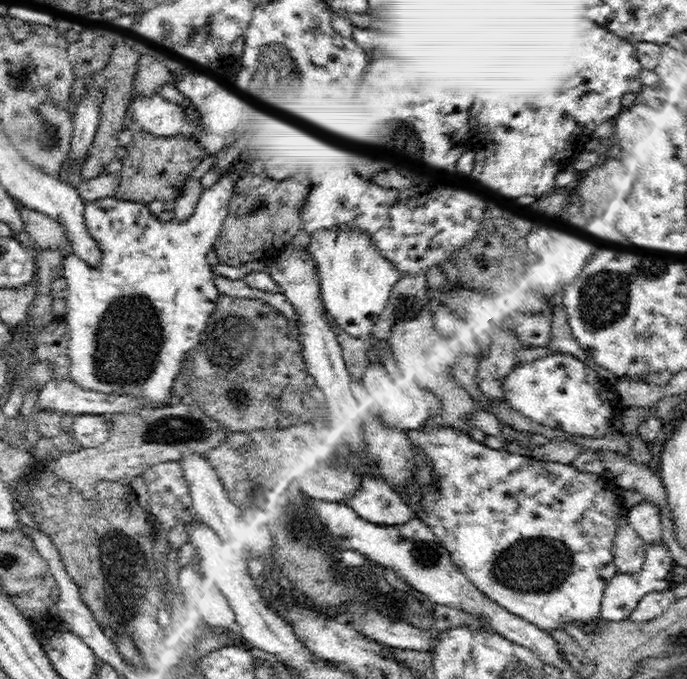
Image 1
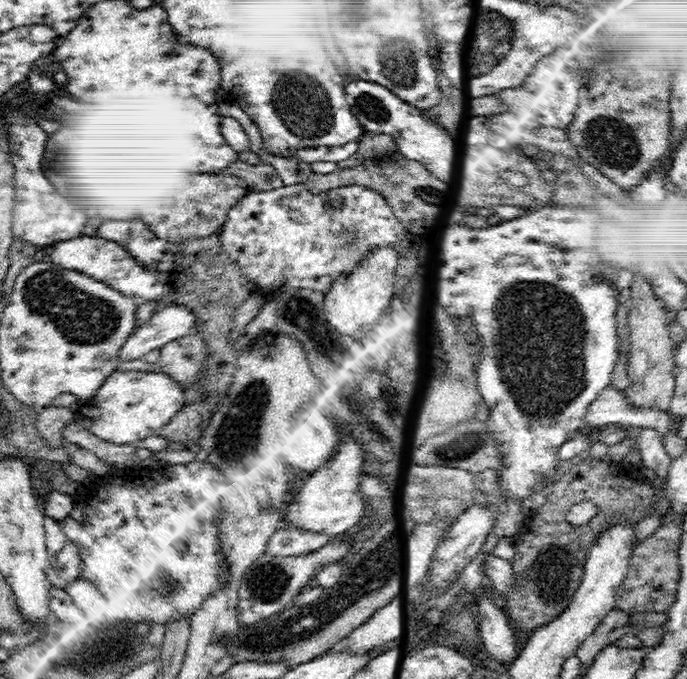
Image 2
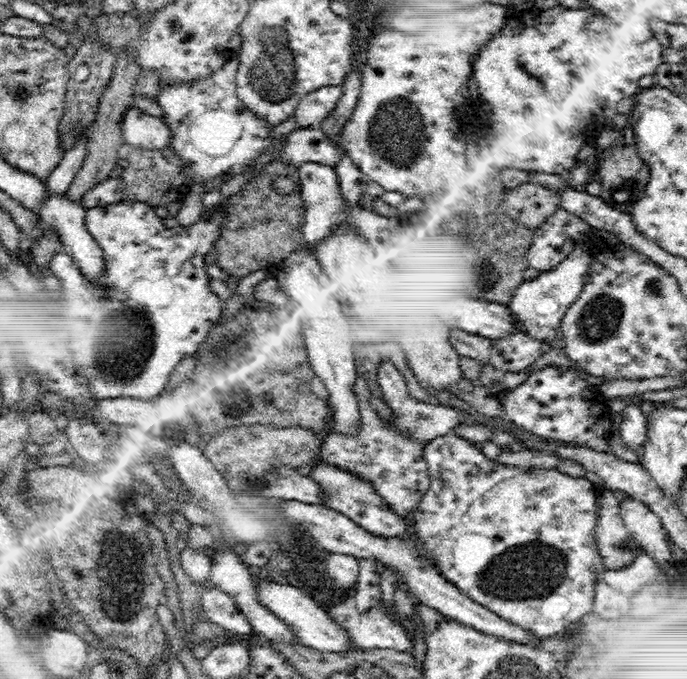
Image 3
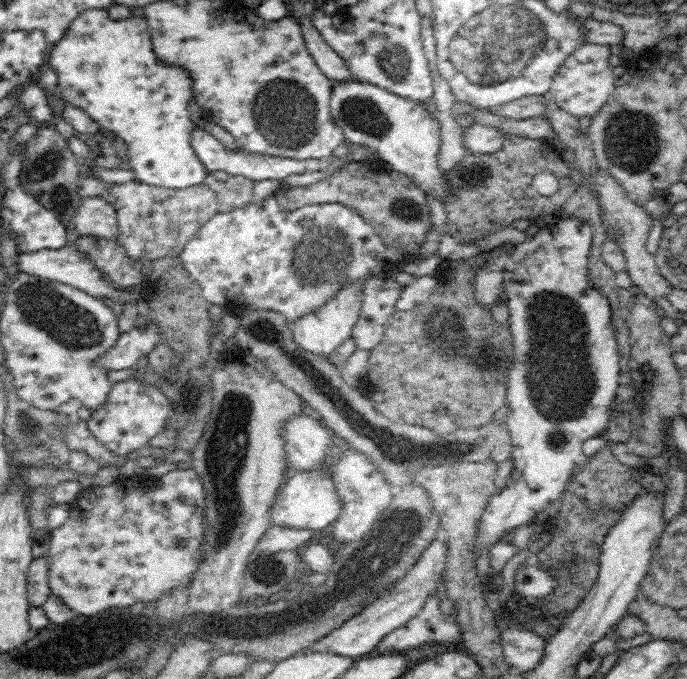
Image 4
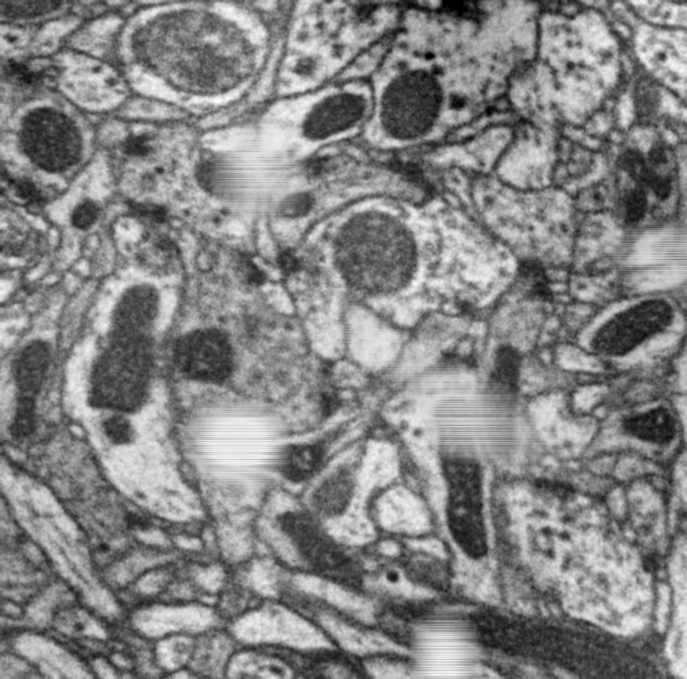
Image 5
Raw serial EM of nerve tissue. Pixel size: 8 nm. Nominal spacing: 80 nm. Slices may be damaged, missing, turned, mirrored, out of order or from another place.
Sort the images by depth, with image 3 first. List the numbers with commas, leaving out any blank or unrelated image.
3, 1, 2, 4, 5

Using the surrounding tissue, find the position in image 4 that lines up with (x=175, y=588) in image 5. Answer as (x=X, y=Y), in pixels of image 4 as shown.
(x=524, y=593)

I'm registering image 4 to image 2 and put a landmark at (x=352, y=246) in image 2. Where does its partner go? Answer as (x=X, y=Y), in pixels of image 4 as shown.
(x=325, y=267)

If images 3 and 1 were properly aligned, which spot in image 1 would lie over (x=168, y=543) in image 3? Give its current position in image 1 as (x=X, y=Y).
(x=166, y=549)

